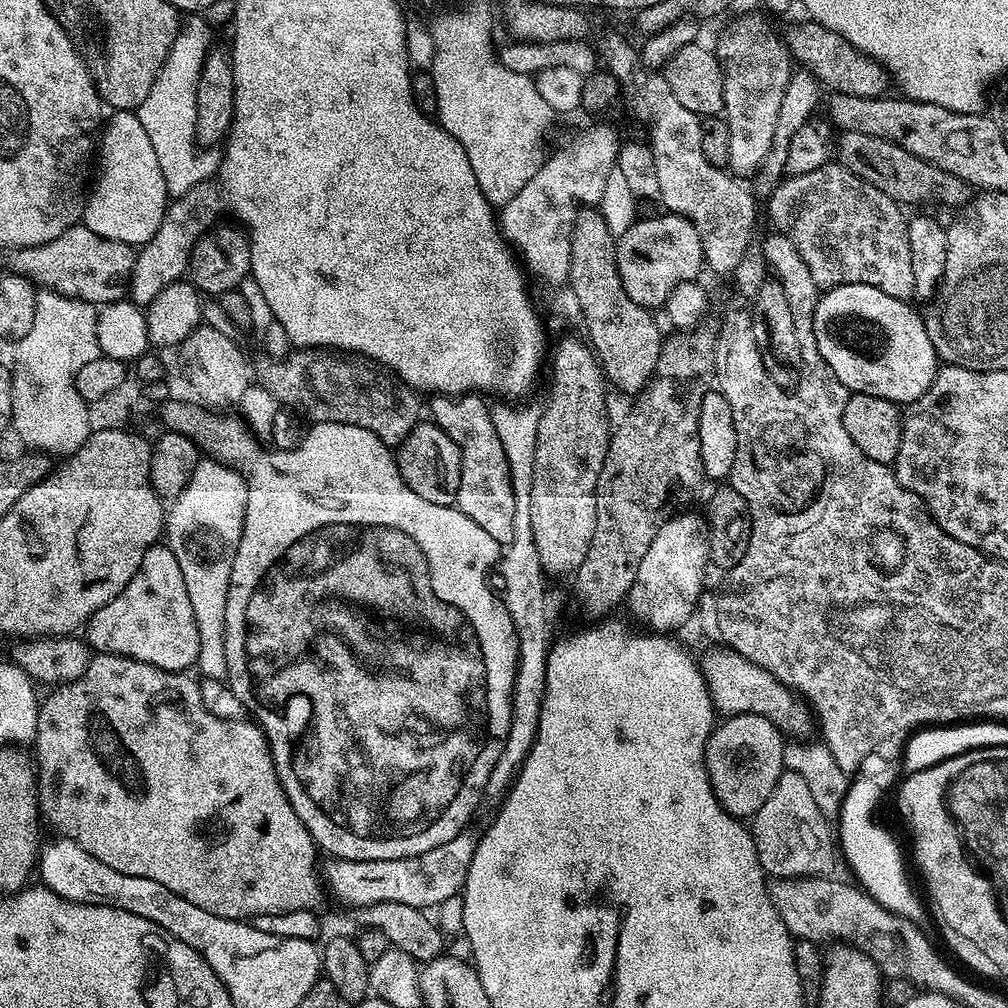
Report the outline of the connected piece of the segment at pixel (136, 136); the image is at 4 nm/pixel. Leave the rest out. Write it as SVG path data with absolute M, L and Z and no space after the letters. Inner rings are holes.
M116 110L111 113L112 117L107 117L106 123L102 128L102 135L98 140L98 160L100 156L100 177L96 180L96 185L91 185L90 191L86 196L84 206L84 215L82 217L83 227L94 230L94 234L98 234L102 238L110 238L114 242L126 242L133 246L143 246L150 242L155 232L163 222L164 212L170 203L170 189L166 186L166 178L162 178L162 166L158 166L158 157L154 155L154 145L150 143L150 138L146 134L145 128L142 126L140 119L136 117L135 111L132 110Z

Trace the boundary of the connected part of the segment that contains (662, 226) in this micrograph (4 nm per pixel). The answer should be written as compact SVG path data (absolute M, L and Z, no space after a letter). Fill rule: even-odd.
M663 214L653 220L637 219L616 241L616 265L622 278L622 286L634 302L638 300L660 300L660 272L672 272L672 260L676 260L676 272L692 268L696 260L701 268L705 267L703 246L698 231L683 216ZM668 244L684 244L684 252L664 252Z

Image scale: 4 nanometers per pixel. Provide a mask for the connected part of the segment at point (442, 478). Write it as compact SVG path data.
M430 420L420 421L397 447L396 457L401 478L418 498L434 505L455 505L461 478L461 456L457 444L445 431Z

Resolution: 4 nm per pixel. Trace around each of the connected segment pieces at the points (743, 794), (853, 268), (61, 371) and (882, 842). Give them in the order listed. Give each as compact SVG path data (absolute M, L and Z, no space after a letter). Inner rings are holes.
M754 712L727 717L713 727L704 745L704 764L718 802L737 818L751 818L770 798L785 771L783 733L770 719Z
M829 162L821 166L818 170L810 170L806 174L798 174L797 176L788 176L781 179L778 184L771 189L772 197L768 200L768 216L772 219L772 224L777 233L788 236L790 242L798 250L798 254L802 256L802 261L806 262L809 267L810 274L813 275L814 282L820 290L837 288L838 286L846 286L847 284L865 284L866 286L874 286L878 290L882 290L882 294L890 294L890 298L898 298L899 300L911 301L913 299L914 275L910 264L910 242L907 240L908 220L903 216L901 205L895 200L891 200L886 194L882 194L882 190L878 190L870 182L866 182L862 178L858 178L850 170L846 170L843 164L839 162Z
M37 291L34 324L30 326L30 334L15 345L17 358L24 363L30 375L42 380L40 382L59 386L75 381L82 366L102 355L96 329L97 315L95 304L64 296L60 292Z
M880 768L877 772L865 771L857 775L849 785L844 802L838 815L838 846L844 858L854 872L855 881L868 895L875 898L884 909L893 915L906 917L925 932L929 931L932 920L914 894L906 872L904 856L895 838L882 826L874 822L874 812L880 802L880 788L888 788L892 784L892 772L888 768Z

